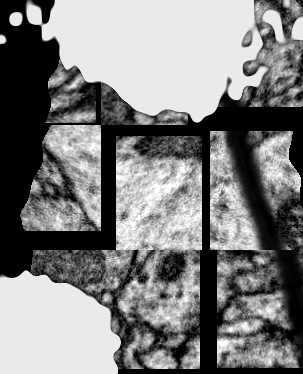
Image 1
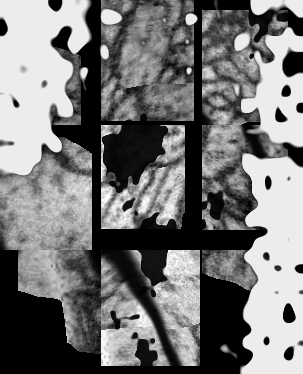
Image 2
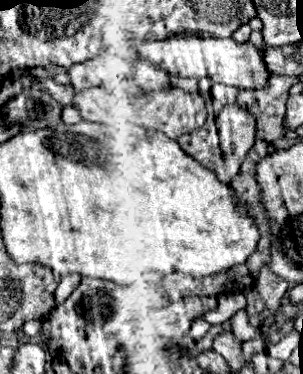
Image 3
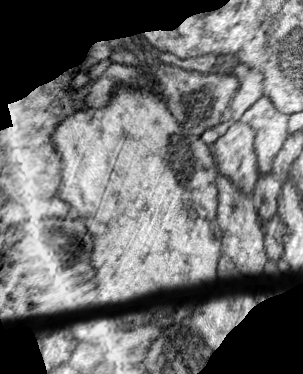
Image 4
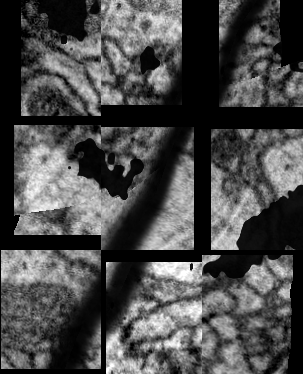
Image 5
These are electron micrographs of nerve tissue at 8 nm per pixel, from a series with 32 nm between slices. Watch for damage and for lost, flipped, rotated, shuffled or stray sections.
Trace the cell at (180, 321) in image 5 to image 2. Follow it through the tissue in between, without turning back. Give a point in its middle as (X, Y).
(117, 223)

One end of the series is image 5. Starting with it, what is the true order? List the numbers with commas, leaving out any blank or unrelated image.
5, 4, 3, 1, 2

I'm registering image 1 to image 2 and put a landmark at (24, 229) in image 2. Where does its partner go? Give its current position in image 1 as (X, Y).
(145, 175)

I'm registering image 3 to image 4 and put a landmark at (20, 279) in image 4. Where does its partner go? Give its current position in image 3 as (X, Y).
(85, 348)

